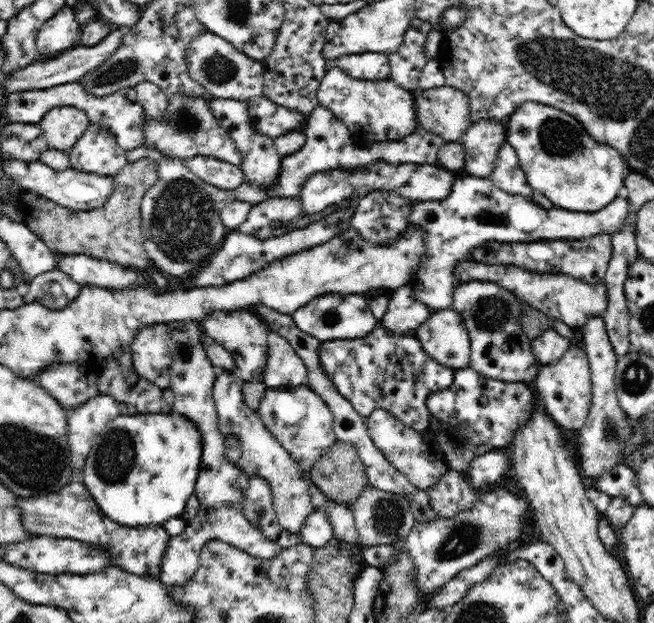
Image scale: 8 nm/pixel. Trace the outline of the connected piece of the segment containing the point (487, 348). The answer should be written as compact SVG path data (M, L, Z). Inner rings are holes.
M490 281L463 282L454 290L452 309L462 316L468 331L471 346L468 366L491 379L534 383L540 363L530 350L532 340L520 327L523 304L512 291Z

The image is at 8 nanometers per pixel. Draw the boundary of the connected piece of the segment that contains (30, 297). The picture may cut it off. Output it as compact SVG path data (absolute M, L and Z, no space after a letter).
M52 269L28 282L25 303L36 302L50 310L64 309L80 294L81 285L60 269Z

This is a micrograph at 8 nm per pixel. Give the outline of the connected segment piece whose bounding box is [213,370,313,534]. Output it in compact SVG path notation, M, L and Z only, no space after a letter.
M218 370L213 384L213 399L218 411L218 429L224 438L228 434L237 438L242 448L242 455L237 462L238 467L249 477L262 477L268 482L277 521L285 531L298 534L302 524L313 511L308 473L278 443L278 439L263 423L260 413L247 405L242 382L234 374Z

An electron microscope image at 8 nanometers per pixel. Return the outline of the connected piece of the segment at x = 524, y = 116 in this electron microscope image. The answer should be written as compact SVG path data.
M528 101L505 120L506 140L514 147L528 185L550 200L554 207L571 212L599 212L622 195L629 171L624 157L612 146L596 142L570 113L547 104Z

